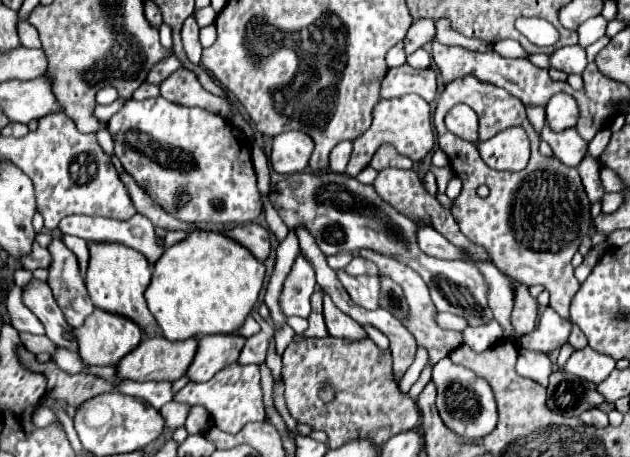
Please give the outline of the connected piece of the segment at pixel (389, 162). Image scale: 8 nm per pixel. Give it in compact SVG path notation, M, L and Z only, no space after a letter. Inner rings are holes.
M383 144L377 152L375 152L375 156L371 158L371 162L369 162L369 166L373 168L373 170L383 170L383 168L399 168L399 169L412 169L413 161L407 156L401 156L391 144Z

